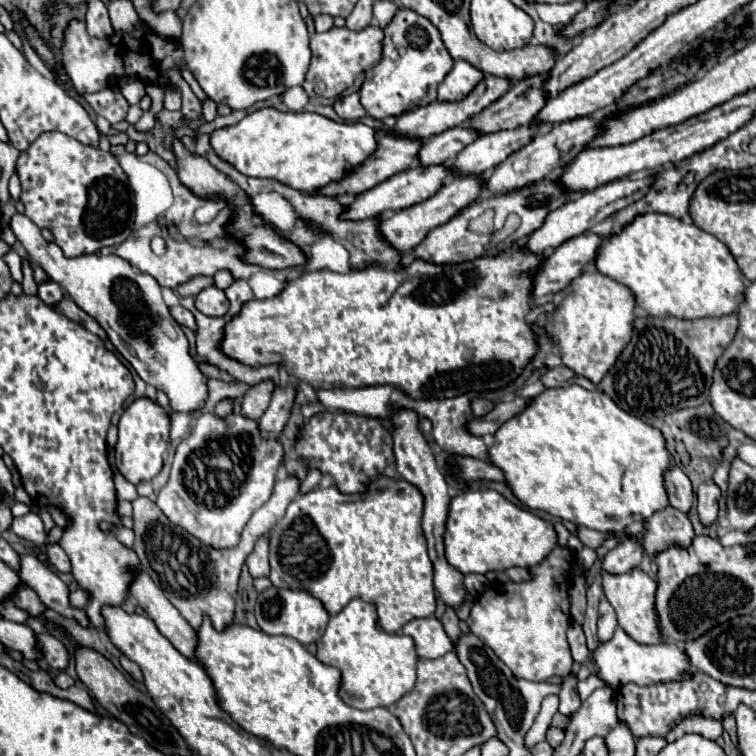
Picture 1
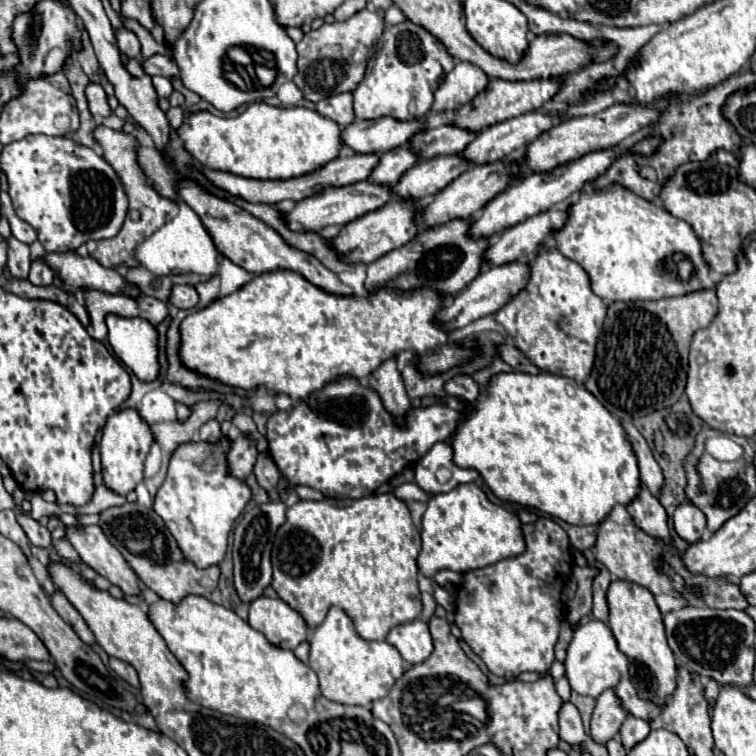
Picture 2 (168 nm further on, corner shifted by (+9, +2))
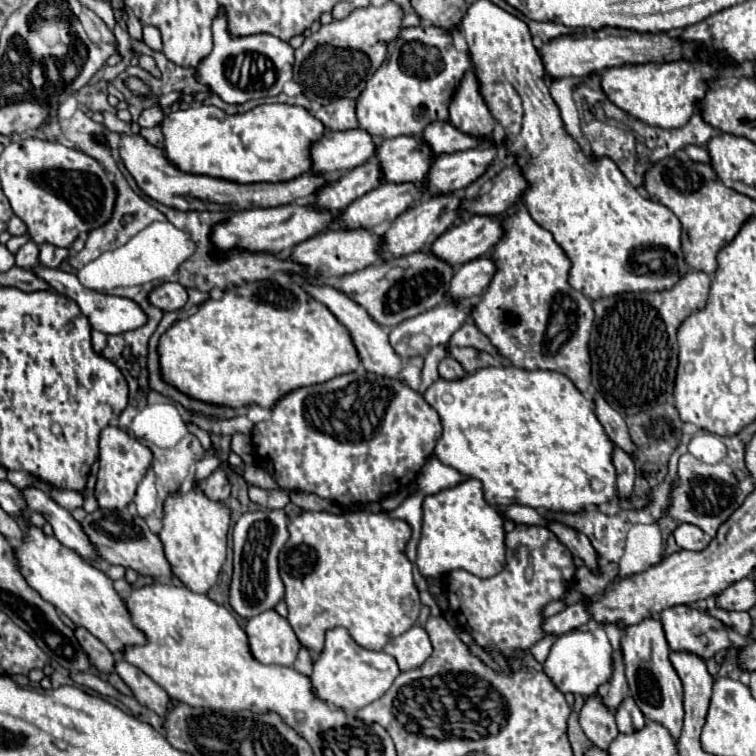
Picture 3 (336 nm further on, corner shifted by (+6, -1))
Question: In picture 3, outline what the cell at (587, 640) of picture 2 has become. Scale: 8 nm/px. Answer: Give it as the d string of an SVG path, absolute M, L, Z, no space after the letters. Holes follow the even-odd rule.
M595 627L585 633L569 631L553 643L553 647L543 663L543 673L553 681L553 685L561 693L579 693L583 697L589 697L589 695L597 693L599 685L609 681L609 677L613 673L611 653L613 653L611 643L601 627Z

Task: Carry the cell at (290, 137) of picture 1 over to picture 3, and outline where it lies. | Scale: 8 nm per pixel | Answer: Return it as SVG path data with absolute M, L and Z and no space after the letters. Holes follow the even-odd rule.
M197 105L189 109L179 109L169 113L161 123L165 147L163 153L177 169L193 175L209 175L217 179L227 179L235 183L281 183L291 181L311 169L309 161L309 145L325 133L321 121L317 121L307 109L293 105L259 105L247 113L227 115L225 111L213 105Z

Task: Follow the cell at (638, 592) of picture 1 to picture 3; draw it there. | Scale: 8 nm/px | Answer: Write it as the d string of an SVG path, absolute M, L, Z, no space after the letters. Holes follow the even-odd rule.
M647 617L645 621L641 621L641 625L629 625L629 629L623 629L621 653L631 697L645 719L657 721L667 727L673 741L677 741L683 727L683 687L669 661L669 651L671 649L665 641L665 633L661 633L661 621L657 621L655 617Z

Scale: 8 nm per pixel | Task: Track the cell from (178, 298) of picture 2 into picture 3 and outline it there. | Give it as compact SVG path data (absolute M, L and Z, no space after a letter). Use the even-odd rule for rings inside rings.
M161 283L149 295L147 301L161 311L179 311L187 303L187 289L179 283Z

